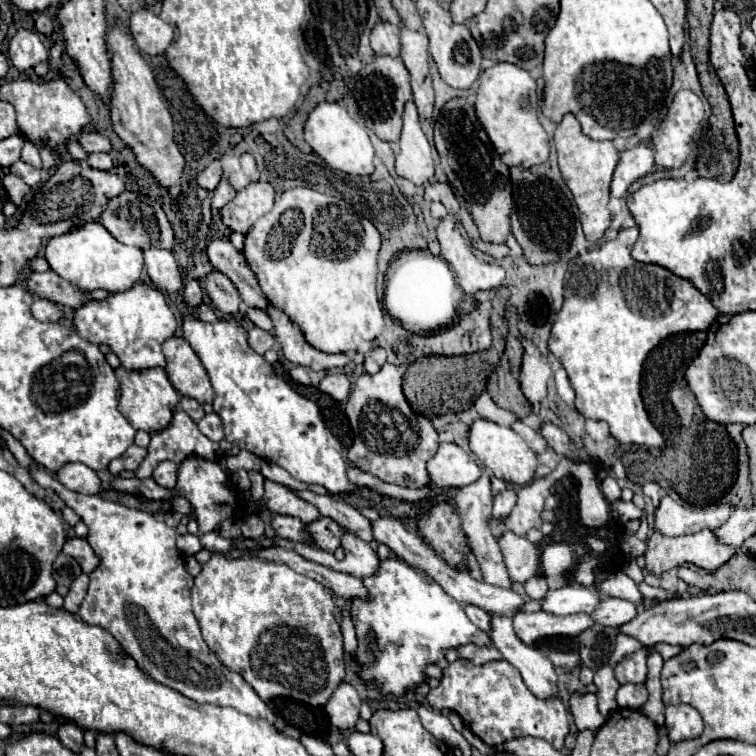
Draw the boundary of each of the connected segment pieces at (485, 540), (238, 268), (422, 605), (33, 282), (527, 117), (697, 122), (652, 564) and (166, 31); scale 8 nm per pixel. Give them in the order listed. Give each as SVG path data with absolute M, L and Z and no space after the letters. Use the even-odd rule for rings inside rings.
M483 472L481 478L469 486L463 486L459 488L457 496L455 496L455 502L457 502L457 508L459 508L459 514L461 514L461 520L463 520L463 530L471 542L471 550L481 566L481 572L483 572L483 582L487 584L493 584L493 586L501 586L501 588L511 588L513 580L509 578L509 572L505 568L505 562L503 562L503 554L501 554L501 548L499 544L493 540L491 532L489 532L489 516L491 516L491 504L493 504L493 494L491 494L491 480L489 480L489 474Z
M227 238L209 242L207 256L209 256L209 262L213 264L213 268L223 272L237 286L245 306L255 306L261 310L265 310L269 306L265 294L259 288L257 276L253 276L243 252L235 250L235 246Z
M387 558L379 564L377 574L361 578L365 584L369 596L367 598L353 598L351 600L351 616L357 630L357 652L355 658L359 662L357 676L371 688L377 688L381 694L393 694L393 696L405 696L407 692L415 692L417 686L427 682L425 668L429 664L437 664L445 658L445 650L457 650L459 646L465 646L469 642L473 644L491 644L491 638L487 632L481 632L465 614L463 604L453 600L441 584L437 584L427 574L419 574L415 568L411 568L401 558ZM369 634L375 634L375 644L369 640Z
M47 270L43 274L33 272L27 278L27 284L29 284L29 290L35 292L37 296L53 300L57 304L71 306L75 310L89 302L89 290L73 286L71 282L67 282L61 276L57 276L53 270Z
M503 62L483 70L483 74L479 76L475 112L485 132L489 134L489 140L493 142L495 150L499 152L501 160L505 160L507 166L531 168L547 162L551 144L547 132L539 124L537 106L539 106L537 82L529 76L527 70Z
M679 90L669 104L667 116L655 136L655 164L661 168L681 168L691 152L693 136L699 132L705 110L691 90Z
M705 528L705 530L699 530L695 534L683 534L683 536L665 536L661 534L659 530L655 530L651 534L651 538L647 540L647 554L645 554L645 560L647 560L647 572L651 574L663 574L665 570L671 570L671 568L679 568L683 564L695 564L707 572L715 572L717 568L721 568L723 564L729 562L729 558L733 558L735 554L739 552L739 548L735 546L729 546L729 544L721 544L715 536L713 530Z
M149 10L133 12L129 18L129 30L137 48L149 56L163 54L173 40L173 28Z

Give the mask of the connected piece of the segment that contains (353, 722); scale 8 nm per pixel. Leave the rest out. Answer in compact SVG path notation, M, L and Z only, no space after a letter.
M345 682L337 688L337 692L333 692L329 704L325 704L331 724L341 730L355 730L359 720L359 708L361 708L361 698L357 690Z

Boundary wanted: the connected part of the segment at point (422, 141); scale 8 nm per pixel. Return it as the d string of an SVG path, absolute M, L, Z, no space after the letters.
M413 100L405 104L403 134L399 140L399 148L401 150L395 162L397 174L401 178L411 180L417 186L429 182L435 174L435 158L433 158L433 148L421 130L417 106L413 104Z

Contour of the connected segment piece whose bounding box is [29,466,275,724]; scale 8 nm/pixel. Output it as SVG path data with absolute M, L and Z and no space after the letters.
M33 466L31 476L35 482L39 482L45 488L51 488L59 494L59 498L77 510L83 512L83 522L89 526L87 542L91 548L101 556L101 564L95 572L89 574L89 592L79 608L79 618L89 626L101 626L107 630L123 648L123 652L137 662L137 666L149 674L155 682L169 686L183 696L195 700L195 702L207 702L215 706L231 706L239 710L241 714L247 714L251 718L263 718L271 724L275 724L275 714L271 708L255 694L255 690L245 684L241 676L235 672L229 672L219 658L207 648L199 624L191 612L191 588L193 588L193 576L185 570L185 560L181 558L181 552L175 546L175 528L169 528L163 520L157 520L153 514L147 514L137 508L123 506L119 502L103 500L101 496L85 496L79 492L73 492L65 488L59 480L53 480L41 466Z

